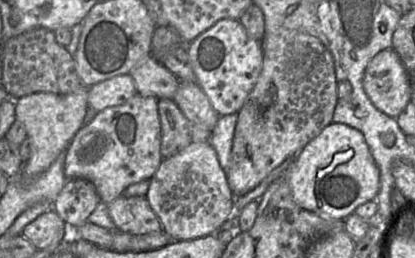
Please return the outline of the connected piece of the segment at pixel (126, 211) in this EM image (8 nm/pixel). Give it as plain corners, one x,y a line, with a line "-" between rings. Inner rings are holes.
120,195
107,204
109,215
117,230
134,235
162,231
162,225
151,208
146,196
124,197

